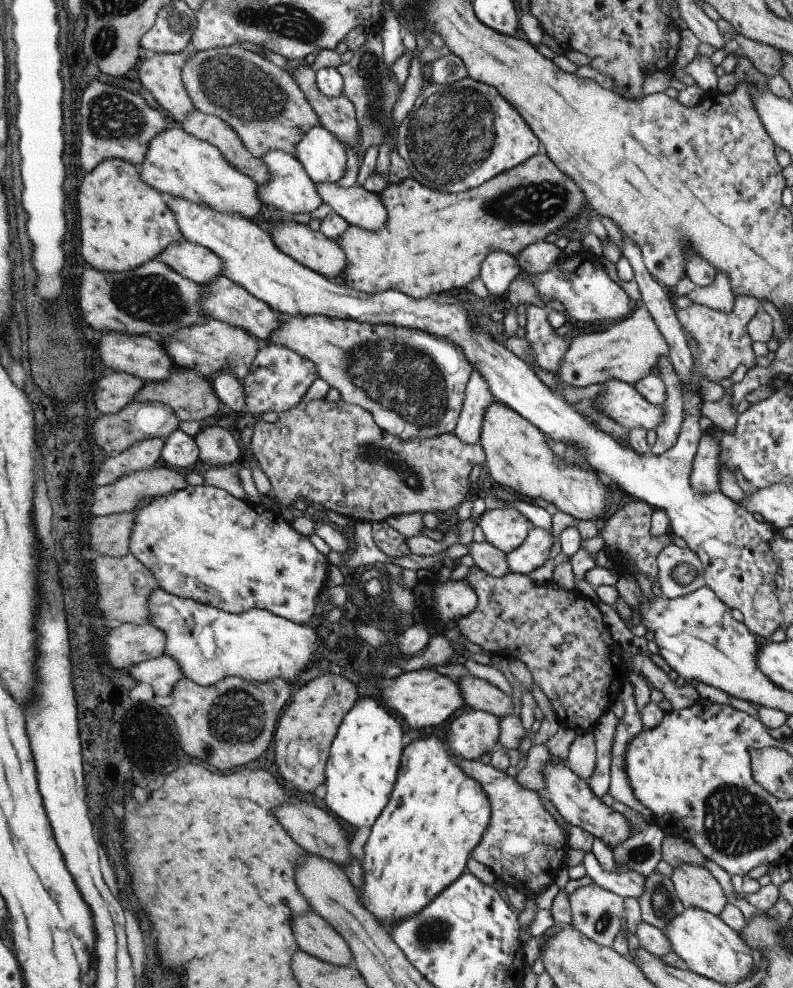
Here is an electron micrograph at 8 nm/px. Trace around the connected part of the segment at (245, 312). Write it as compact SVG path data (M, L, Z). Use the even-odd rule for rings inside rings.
M224 275L216 278L212 284L205 284L206 292L202 292L202 312L206 314L206 318L218 320L230 324L230 326L238 326L244 328L250 336L254 336L262 344L268 343L268 338L274 330L280 328L280 316L278 312L268 306L262 300L258 300L252 296L246 288L234 284L232 280L226 278Z

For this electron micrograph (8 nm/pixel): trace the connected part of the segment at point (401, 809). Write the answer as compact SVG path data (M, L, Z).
M436 736L416 739L408 746L404 747L398 778L392 789L392 794L390 794L388 804L372 825L370 838L368 838L366 846L364 846L364 860L362 860L364 886L362 886L359 896L362 898L364 908L366 908L370 914L374 914L374 918L376 918L380 924L384 924L386 928L387 926L396 924L396 922L400 922L400 920L404 920L404 918L410 918L410 916L418 914L420 910L426 908L426 906L428 906L428 904L430 904L430 902L445 888L448 888L450 884L458 880L458 878L466 872L468 857L470 857L472 850L478 846L478 843L482 840L482 836L484 836L484 832L486 832L486 827L490 824L490 800L488 796L486 796L486 792L482 790L482 786L480 786L474 778L470 778L468 774L464 774L464 770L452 760L454 757L455 756L448 749L446 742L440 740L440 738Z

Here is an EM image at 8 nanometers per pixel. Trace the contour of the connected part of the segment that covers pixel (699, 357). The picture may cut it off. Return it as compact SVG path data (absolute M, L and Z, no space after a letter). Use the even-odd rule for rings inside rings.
M735 296L734 309L730 314L697 303L690 304L684 309L676 309L675 314L682 328L696 340L696 354L693 354L694 368L690 374L690 386L698 388L702 378L716 383L726 383L740 364L749 369L756 366L757 356L752 350L753 340L748 336L746 326L760 308L761 302L758 302L756 298Z

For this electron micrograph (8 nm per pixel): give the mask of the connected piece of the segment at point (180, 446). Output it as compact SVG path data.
M176 429L168 438L165 438L160 459L162 463L166 463L172 468L186 470L198 462L199 454L200 450L195 438Z

